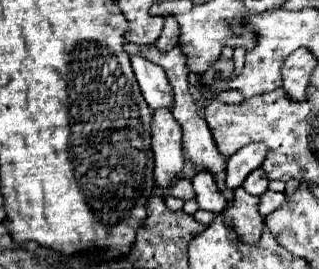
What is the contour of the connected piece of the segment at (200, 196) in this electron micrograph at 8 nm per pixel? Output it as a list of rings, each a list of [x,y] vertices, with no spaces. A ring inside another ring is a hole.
[[[201,171],[197,173],[193,179],[193,191],[195,191],[195,201],[199,203],[199,209],[205,209],[205,211],[211,211],[211,213],[221,213],[225,207],[227,207],[227,201],[225,197],[219,193],[217,185],[215,185],[215,179],[209,171]]]

